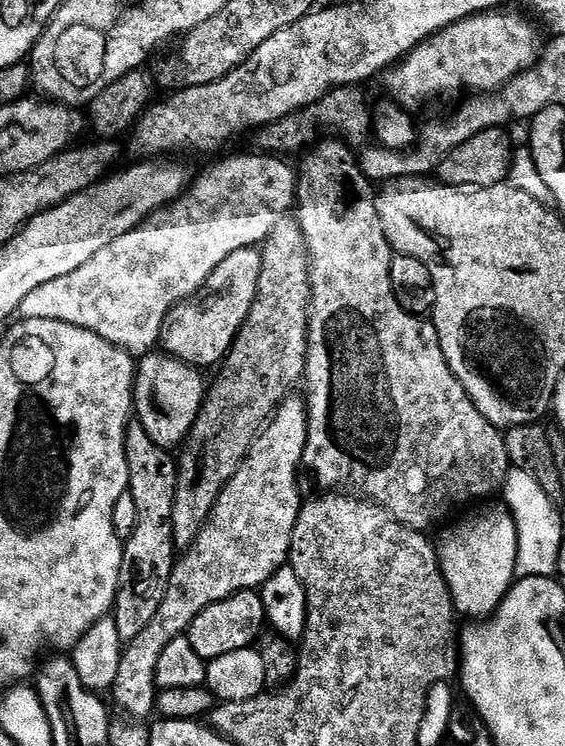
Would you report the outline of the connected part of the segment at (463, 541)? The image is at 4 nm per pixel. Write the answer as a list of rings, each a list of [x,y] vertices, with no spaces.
[[[504,510],[489,516],[476,516],[460,524],[440,544],[438,567],[448,583],[453,604],[459,615],[484,620],[499,608],[517,579],[518,534],[512,513]]]

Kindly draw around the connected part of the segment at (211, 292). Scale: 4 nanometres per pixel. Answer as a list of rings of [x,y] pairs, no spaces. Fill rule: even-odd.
[[[259,247],[234,250],[234,254],[230,254],[230,258],[226,258],[226,262],[222,262],[222,266],[218,266],[214,274],[210,274],[210,278],[193,296],[186,297],[166,313],[164,322],[160,325],[159,347],[172,359],[181,360],[190,368],[205,370],[204,368],[214,367],[216,363],[219,365],[227,357],[240,328],[254,306],[258,294],[258,278],[261,274],[262,258]]]

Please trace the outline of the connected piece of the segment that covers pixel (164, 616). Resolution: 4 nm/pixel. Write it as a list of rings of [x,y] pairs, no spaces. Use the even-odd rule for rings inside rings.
[[[289,395],[280,401],[267,424],[260,430],[254,443],[250,446],[248,456],[240,463],[240,468],[230,478],[228,485],[220,491],[216,505],[212,507],[204,528],[198,538],[177,559],[173,566],[169,589],[162,600],[158,612],[151,619],[146,630],[126,644],[120,654],[116,687],[111,689],[110,696],[129,717],[142,718],[152,712],[156,704],[156,667],[158,658],[162,658],[162,650],[174,642],[174,638],[185,635],[189,626],[214,602],[222,602],[239,592],[259,590],[279,568],[287,565],[288,551],[292,545],[292,531],[298,522],[298,514],[302,507],[300,488],[296,485],[296,471],[301,471],[304,463],[304,451],[308,441],[308,410],[303,399]]]

